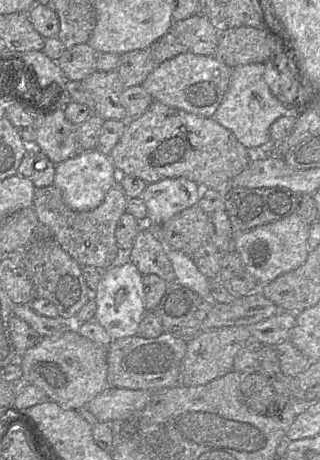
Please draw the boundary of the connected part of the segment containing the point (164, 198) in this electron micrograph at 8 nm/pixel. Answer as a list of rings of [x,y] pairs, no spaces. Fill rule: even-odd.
[[[184,177],[167,178],[147,184],[140,196],[147,209],[147,223],[150,227],[161,227],[176,214],[197,205],[202,191],[199,184]]]

